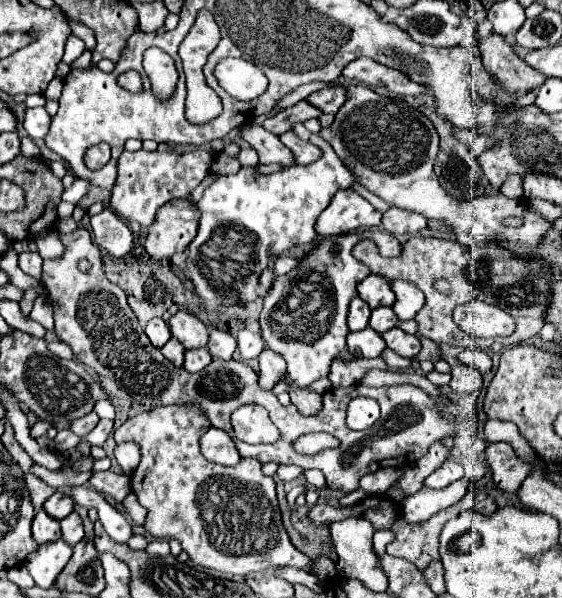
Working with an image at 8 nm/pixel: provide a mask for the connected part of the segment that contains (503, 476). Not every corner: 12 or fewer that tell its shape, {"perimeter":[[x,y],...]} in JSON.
{"perimeter":[[508,443],[484,449],[496,487],[518,493],[532,469],[544,463],[520,461]]}

